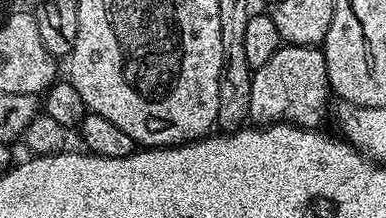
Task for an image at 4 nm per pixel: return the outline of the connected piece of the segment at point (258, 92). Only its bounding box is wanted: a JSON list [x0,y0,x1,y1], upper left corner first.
[249,45,332,128]

